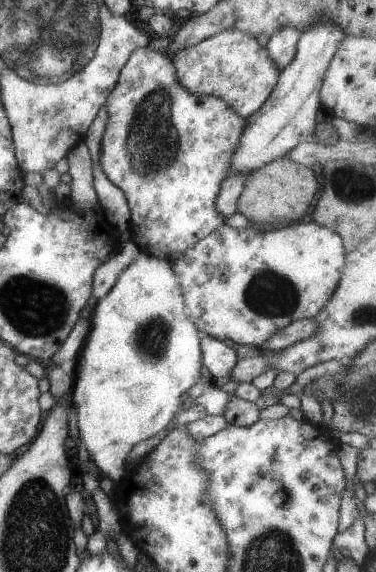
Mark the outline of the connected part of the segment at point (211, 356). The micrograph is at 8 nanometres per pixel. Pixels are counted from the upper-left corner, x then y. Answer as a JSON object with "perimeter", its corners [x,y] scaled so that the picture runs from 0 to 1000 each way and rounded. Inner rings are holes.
{"perimeter":[[[540,586],[535,624],[540,638],[553,643],[561,657],[559,668],[551,668],[545,675],[569,671],[580,678],[601,678],[609,664],[604,657],[630,631],[625,612],[606,608],[593,596],[582,596],[577,591]]]}

